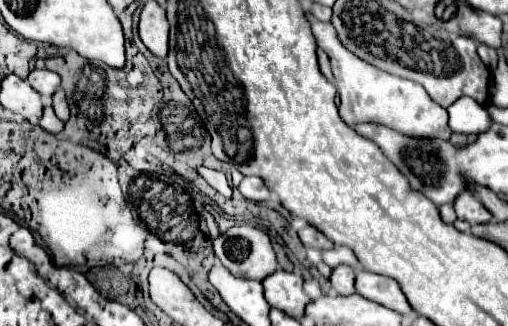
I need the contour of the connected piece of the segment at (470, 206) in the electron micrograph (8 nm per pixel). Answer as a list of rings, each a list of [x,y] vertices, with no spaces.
[[[462,192],[456,198],[454,210],[456,210],[456,214],[458,214],[460,220],[466,220],[470,224],[486,224],[492,218],[492,214],[488,214],[488,210],[484,208],[484,204],[480,200],[476,200],[470,192]]]

